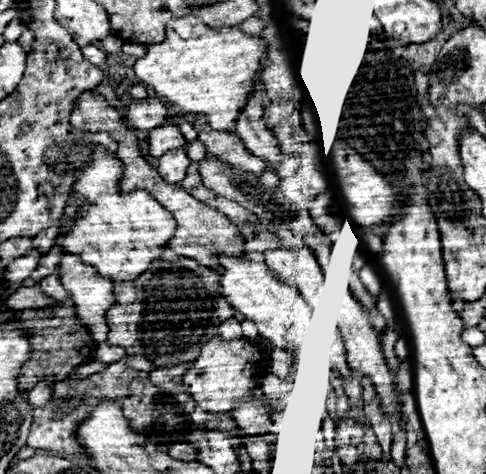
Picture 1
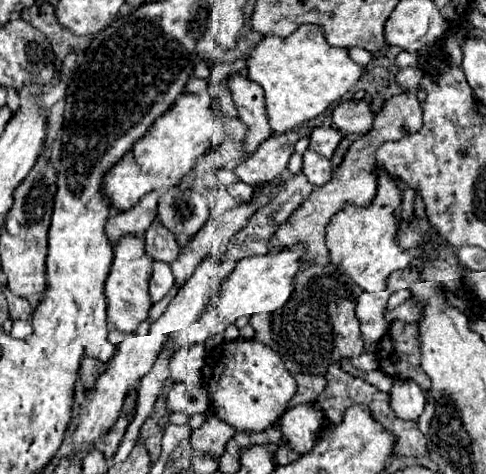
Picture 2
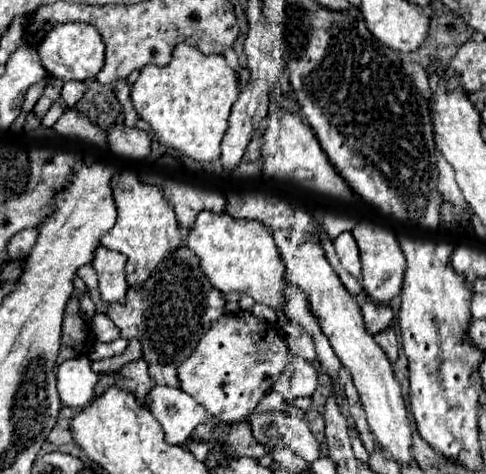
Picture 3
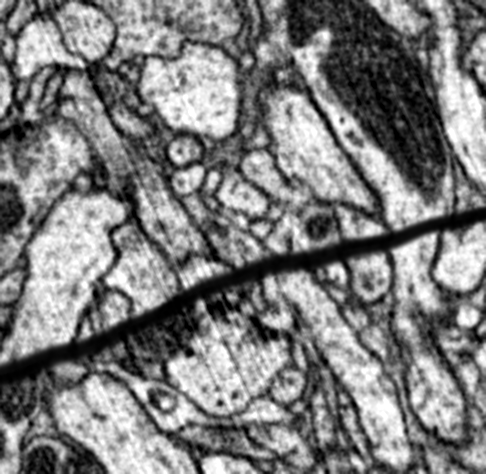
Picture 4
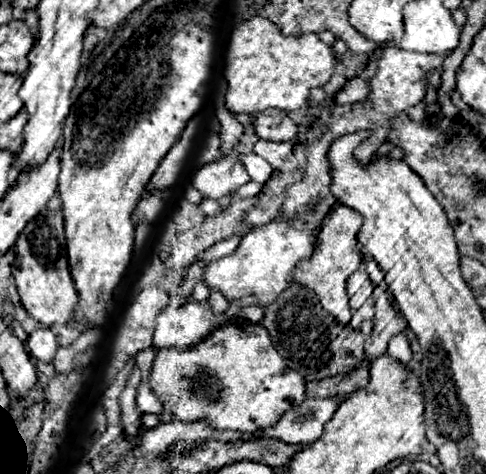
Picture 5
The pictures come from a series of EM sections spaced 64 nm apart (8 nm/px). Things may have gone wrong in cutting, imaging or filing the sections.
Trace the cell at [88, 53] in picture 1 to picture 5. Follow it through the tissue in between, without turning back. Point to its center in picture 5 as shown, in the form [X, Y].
[430, 31]

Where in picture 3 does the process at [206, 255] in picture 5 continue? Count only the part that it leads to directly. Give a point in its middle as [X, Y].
[387, 415]

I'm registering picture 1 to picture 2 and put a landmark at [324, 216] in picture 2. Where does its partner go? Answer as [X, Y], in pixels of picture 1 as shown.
[171, 211]

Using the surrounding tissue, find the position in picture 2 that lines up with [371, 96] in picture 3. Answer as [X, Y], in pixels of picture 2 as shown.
[120, 72]

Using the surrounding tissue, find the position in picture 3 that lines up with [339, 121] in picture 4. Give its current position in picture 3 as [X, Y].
[327, 138]

